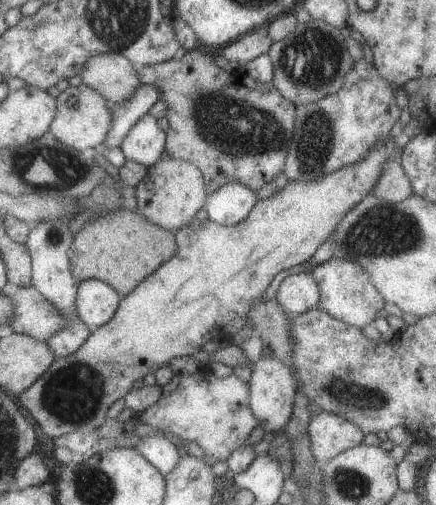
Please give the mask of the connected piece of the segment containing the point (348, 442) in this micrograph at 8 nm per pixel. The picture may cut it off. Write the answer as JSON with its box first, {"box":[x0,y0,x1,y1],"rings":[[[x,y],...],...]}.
{"box":[309,411,364,464],"rings":[[[322,411],[313,414],[309,420],[309,448],[319,464],[357,447],[362,443],[363,436],[364,433],[351,421],[332,413]]]}

